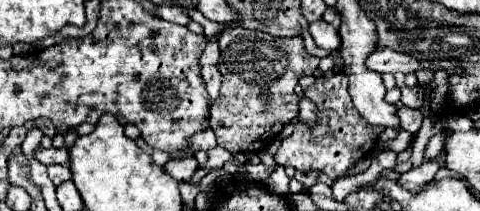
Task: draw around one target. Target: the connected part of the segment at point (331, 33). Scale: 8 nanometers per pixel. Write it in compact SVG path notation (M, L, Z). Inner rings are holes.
M319 19L319 21L311 23L311 25L309 25L309 33L313 35L313 39L315 39L317 47L321 47L321 49L335 51L335 49L339 49L339 47L341 47L339 31L337 31L333 25L325 23L323 19Z

